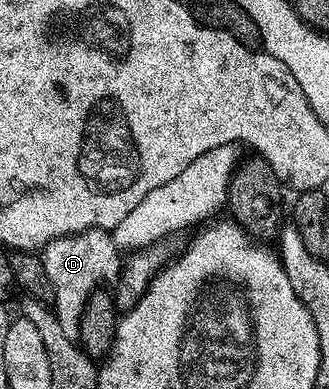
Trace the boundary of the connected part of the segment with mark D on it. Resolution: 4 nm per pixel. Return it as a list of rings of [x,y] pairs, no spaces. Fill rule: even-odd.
[[[86,230],[82,234],[69,234],[43,246],[40,257],[44,272],[48,272],[48,280],[52,280],[52,309],[60,320],[60,328],[64,328],[65,334],[70,338],[77,339],[80,312],[88,296],[103,284],[114,284],[118,281],[120,251],[114,242],[114,235],[109,230]]]

